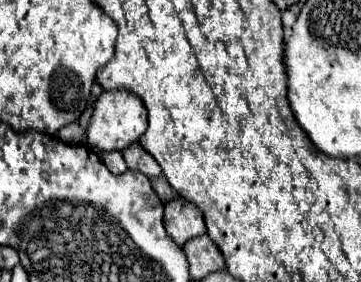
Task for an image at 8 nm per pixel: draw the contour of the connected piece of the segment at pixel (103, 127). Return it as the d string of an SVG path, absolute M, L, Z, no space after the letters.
M125 89L103 91L93 103L93 115L91 115L89 129L87 129L87 143L89 147L101 153L111 151L111 149L123 151L127 145L139 141L141 133L145 133L145 127L147 127L147 109L137 95Z

